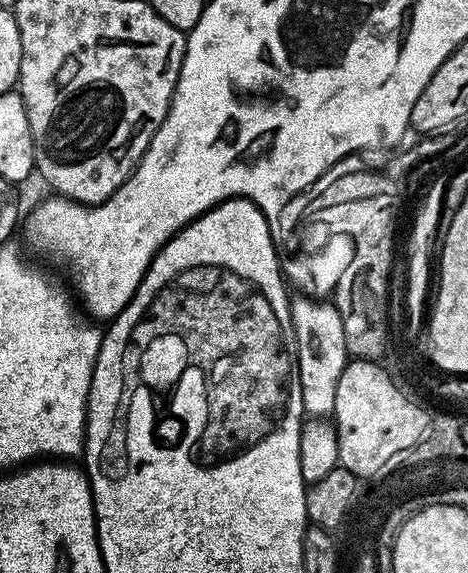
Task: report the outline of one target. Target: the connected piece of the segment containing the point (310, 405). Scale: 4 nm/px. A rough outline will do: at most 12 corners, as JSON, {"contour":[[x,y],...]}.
{"contour":[[293,303],[305,411],[336,407],[349,359],[335,303]]}

